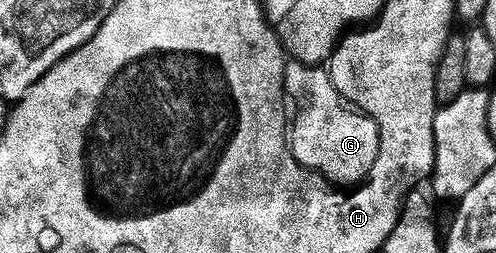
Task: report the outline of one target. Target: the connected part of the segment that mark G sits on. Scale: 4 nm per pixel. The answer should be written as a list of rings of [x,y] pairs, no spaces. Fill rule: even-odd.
[[[294,59],[284,64],[284,94],[295,105],[295,115],[293,111],[289,127],[288,147],[294,157],[323,169],[333,179],[339,179],[343,187],[351,187],[363,181],[363,171],[372,168],[379,148],[378,137],[375,137],[375,129],[369,121],[345,111],[343,103],[339,101],[340,92],[325,79],[328,73],[322,66],[307,65]]]

